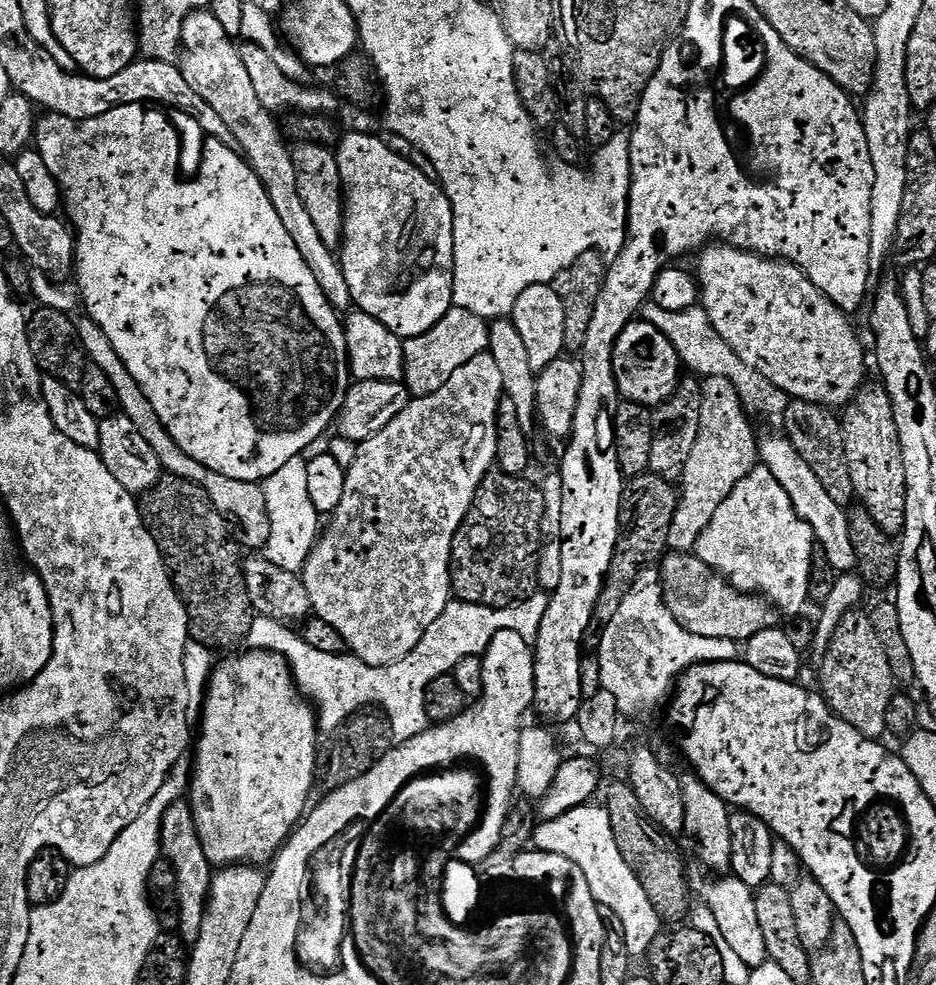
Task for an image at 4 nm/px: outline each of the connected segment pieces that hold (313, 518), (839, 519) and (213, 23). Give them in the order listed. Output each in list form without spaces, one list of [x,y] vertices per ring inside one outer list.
[[[295,456],[274,474],[263,481],[266,510],[270,514],[270,538],[265,542],[262,555],[283,570],[303,573],[304,564],[316,546],[322,532],[322,514],[310,502],[310,489],[306,478],[308,460],[304,456]]]
[[[772,434],[759,441],[758,456],[763,467],[768,468],[778,482],[782,482],[782,488],[786,494],[790,494],[790,502],[794,502],[794,510],[812,527],[812,535],[815,543],[820,544],[826,554],[829,564],[837,573],[849,573],[856,568],[856,551],[850,538],[850,526],[848,525],[847,511],[830,494],[826,494],[826,486],[818,482],[814,470],[794,450],[794,446],[788,440],[787,435]]]
[[[211,10],[191,12],[182,26],[182,38],[180,39],[178,67],[182,78],[186,78],[186,82],[190,82],[191,88],[194,89],[194,94],[198,94],[198,98],[202,98],[202,102],[206,102],[206,106],[211,106],[218,113],[218,118],[222,118],[222,122],[226,122],[235,147],[255,170],[256,177],[264,183],[274,210],[278,210],[278,218],[282,218],[282,226],[286,226],[286,234],[290,234],[290,238],[294,238],[294,246],[298,246],[299,252],[306,258],[306,266],[310,266],[314,278],[318,278],[318,286],[322,286],[322,294],[326,294],[330,306],[336,309],[337,313],[347,313],[353,307],[353,302],[350,286],[346,286],[346,274],[342,270],[337,253],[328,248],[326,242],[322,242],[318,230],[314,227],[314,221],[310,218],[310,213],[306,211],[306,206],[302,203],[302,194],[298,194],[298,178],[294,174],[294,162],[289,145],[284,145],[284,136],[280,133],[279,126],[276,125],[277,117],[263,108],[263,102],[255,94],[254,86],[239,58],[237,45],[237,41],[222,30],[221,23],[218,22]]]

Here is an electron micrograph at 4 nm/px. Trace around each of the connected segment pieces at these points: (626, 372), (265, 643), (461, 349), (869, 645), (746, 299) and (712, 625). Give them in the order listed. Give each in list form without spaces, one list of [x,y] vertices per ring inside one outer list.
[[[636,318],[616,339],[612,369],[617,393],[625,401],[655,406],[669,400],[677,391],[676,379],[682,371],[682,363],[669,338],[657,326],[652,326],[643,318]]]
[[[535,592],[504,609],[464,604],[461,600],[453,599],[446,610],[442,610],[438,622],[426,630],[422,642],[418,642],[418,646],[414,646],[406,658],[387,664],[384,668],[370,666],[351,654],[322,654],[322,650],[314,650],[314,646],[307,644],[299,631],[291,632],[293,629],[287,623],[276,619],[257,619],[247,643],[256,650],[277,652],[288,661],[297,689],[318,709],[318,724],[325,733],[334,730],[334,726],[353,714],[356,707],[366,702],[383,701],[390,709],[399,733],[409,740],[430,726],[424,691],[430,682],[434,682],[434,678],[449,675],[458,662],[462,662],[462,658],[483,657],[494,634],[502,630],[514,630],[528,644],[535,645],[549,602],[549,595],[544,592]]]
[[[453,306],[437,324],[426,330],[426,334],[407,337],[403,341],[404,387],[413,397],[429,396],[442,390],[458,366],[466,366],[470,358],[478,358],[478,354],[487,352],[488,326],[489,321],[485,317]]]
[[[850,611],[842,618],[824,658],[819,661],[820,685],[818,688],[836,715],[848,724],[854,725],[864,736],[880,738],[886,732],[886,706],[890,706],[890,698],[894,695],[897,683],[891,676],[890,665],[886,660],[886,650],[879,641],[877,631],[874,630],[871,615],[867,611],[865,613],[862,611]]]
[[[727,242],[709,243],[699,253],[699,256],[700,261],[697,262],[696,268],[694,267],[694,272],[698,277],[699,287],[702,289],[702,307],[706,314],[709,315],[709,320],[713,324],[714,330],[730,344],[743,362],[748,363],[754,371],[760,371],[774,386],[782,389],[789,398],[805,400],[811,404],[823,404],[833,410],[852,403],[856,393],[866,383],[866,377],[864,377],[864,348],[860,345],[860,340],[856,337],[856,332],[852,329],[851,322],[848,321],[851,319],[837,304],[830,302],[830,298],[826,298],[820,293],[818,286],[814,286],[814,282],[810,282],[810,278],[806,278],[806,274],[801,268],[796,268],[793,264],[775,258],[758,256],[754,252],[743,252],[742,249],[734,248]]]
[[[672,552],[665,555],[658,571],[670,614],[691,634],[747,642],[759,631],[777,627],[777,609],[763,595],[742,594],[741,589],[733,588],[725,577],[694,554]]]

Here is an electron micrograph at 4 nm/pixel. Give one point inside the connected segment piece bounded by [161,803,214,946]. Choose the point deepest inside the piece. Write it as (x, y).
(194, 872)

